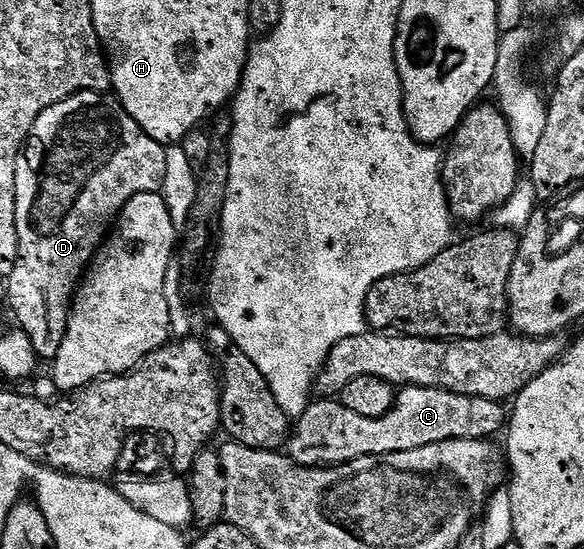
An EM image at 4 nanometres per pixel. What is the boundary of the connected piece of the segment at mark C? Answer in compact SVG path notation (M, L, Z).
M420 386L402 387L395 395L391 410L379 419L357 416L345 408L339 400L315 400L307 411L294 423L289 434L285 450L297 466L339 466L343 462L352 462L361 456L381 456L389 452L409 452L409 448L425 448L425 444L437 444L441 440L458 438L490 439L504 429L509 414L504 403L494 402L488 398L474 398L449 390L421 388Z

